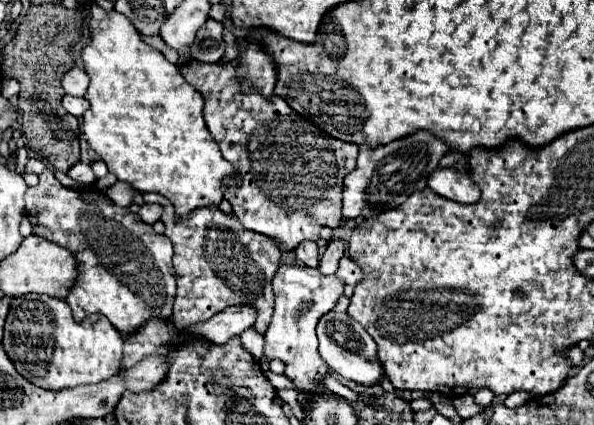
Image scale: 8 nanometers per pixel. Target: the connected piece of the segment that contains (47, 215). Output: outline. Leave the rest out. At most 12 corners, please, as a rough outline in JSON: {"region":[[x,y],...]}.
{"region":[[25,171],[33,233],[69,249],[73,317],[123,337],[175,297],[171,241],[109,197]]}

